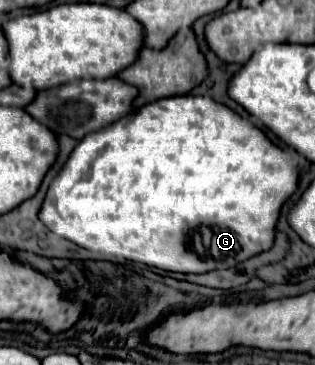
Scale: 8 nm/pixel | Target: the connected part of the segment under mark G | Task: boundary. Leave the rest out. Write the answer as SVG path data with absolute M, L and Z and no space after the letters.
M178 95L170 99L160 99L156 103L144 105L142 109L132 111L130 115L122 117L120 121L108 125L102 131L86 135L76 149L72 151L70 159L54 179L54 183L48 189L48 195L40 209L40 221L56 235L74 241L76 245L102 253L102 255L114 255L124 257L128 261L144 263L150 267L158 267L164 271L174 273L208 273L214 269L230 269L236 267L242 261L248 261L250 257L264 253L272 249L274 237L276 237L276 223L280 217L280 209L294 195L298 187L298 163L292 153L282 151L278 145L274 145L266 133L252 125L248 119L244 119L234 109L216 103L212 97L202 95Z

